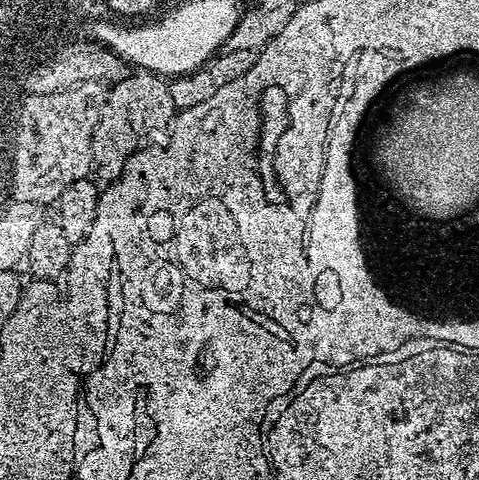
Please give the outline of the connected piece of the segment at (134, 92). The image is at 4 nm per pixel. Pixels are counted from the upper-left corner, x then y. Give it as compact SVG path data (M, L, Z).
M133 71L126 78L115 81L107 89L100 106L100 119L92 134L92 168L101 181L111 182L124 171L124 163L137 151L136 139L147 124L171 125L174 105L170 98L168 80L154 72Z

